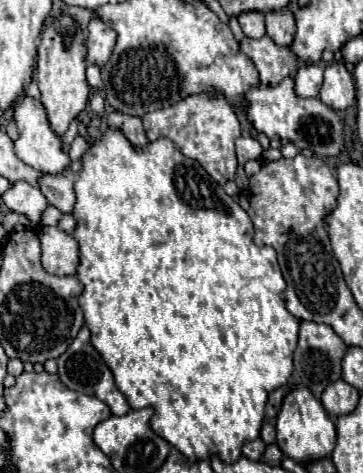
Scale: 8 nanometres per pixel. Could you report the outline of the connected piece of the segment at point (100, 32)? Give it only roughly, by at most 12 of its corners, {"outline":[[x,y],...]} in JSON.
{"outline":[[99,18],[87,28],[87,62],[103,68],[117,36]]}

